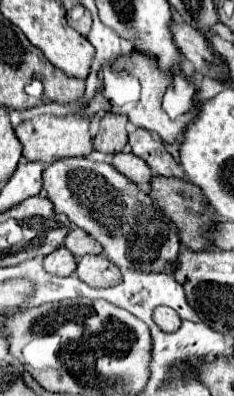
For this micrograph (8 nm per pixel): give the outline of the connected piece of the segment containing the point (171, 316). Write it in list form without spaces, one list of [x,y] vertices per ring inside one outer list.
[[[167,306],[155,308],[153,320],[155,320],[155,324],[157,324],[163,332],[175,332],[175,330],[179,330],[179,326],[181,326],[181,318],[177,316],[177,312],[171,310],[171,308],[167,308]]]

